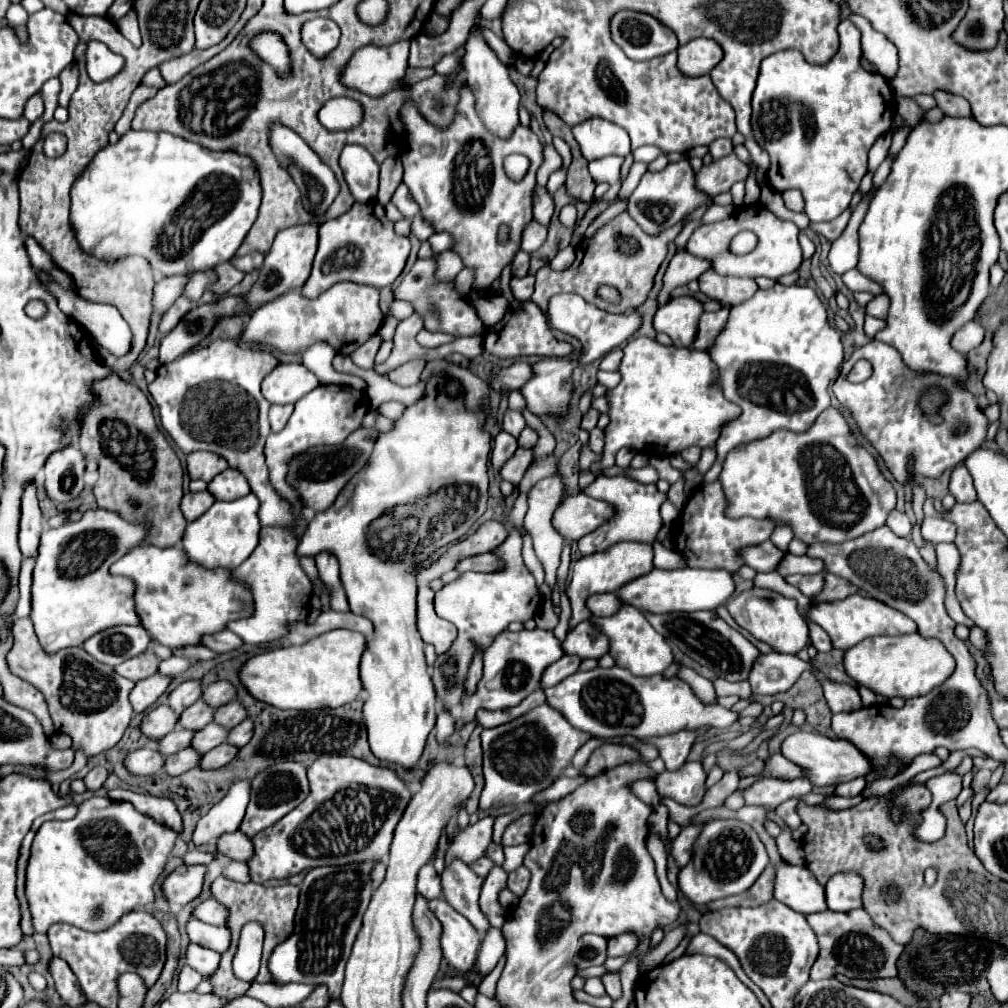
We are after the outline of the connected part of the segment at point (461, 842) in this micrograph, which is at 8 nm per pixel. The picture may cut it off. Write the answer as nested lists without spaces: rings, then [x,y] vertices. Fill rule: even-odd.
[[[485,816],[481,818],[477,824],[467,826],[461,834],[457,834],[447,850],[445,862],[451,862],[453,858],[463,860],[465,864],[475,862],[477,858],[483,856],[485,848],[491,842],[491,834],[493,834],[493,816]]]

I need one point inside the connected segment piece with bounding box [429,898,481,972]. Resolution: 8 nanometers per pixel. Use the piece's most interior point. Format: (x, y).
(460, 940)

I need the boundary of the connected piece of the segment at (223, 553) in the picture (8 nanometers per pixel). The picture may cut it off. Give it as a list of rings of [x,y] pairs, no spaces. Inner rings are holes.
[[[253,494],[231,502],[215,502],[203,516],[187,524],[183,534],[183,552],[187,552],[187,558],[195,560],[195,564],[201,564],[203,568],[235,570],[257,546],[261,530],[257,510],[259,500]]]

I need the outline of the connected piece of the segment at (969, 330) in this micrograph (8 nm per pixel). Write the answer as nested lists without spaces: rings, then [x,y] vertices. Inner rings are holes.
[[[971,320],[971,324],[965,324],[963,328],[959,328],[959,332],[955,332],[955,336],[953,336],[953,340],[951,340],[951,346],[953,346],[957,352],[967,354],[969,350],[973,350],[975,346],[981,344],[983,336],[985,336],[983,328],[981,328],[975,320]]]

